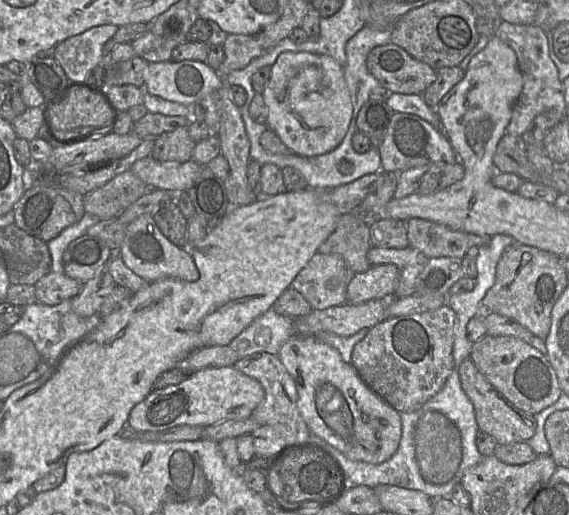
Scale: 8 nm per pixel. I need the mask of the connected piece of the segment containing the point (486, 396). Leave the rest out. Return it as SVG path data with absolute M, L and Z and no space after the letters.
M470 358L460 363L458 374L461 387L473 405L476 423L480 432L490 435L497 445L526 442L534 435L536 429L535 417L516 408L504 398L484 379Z

